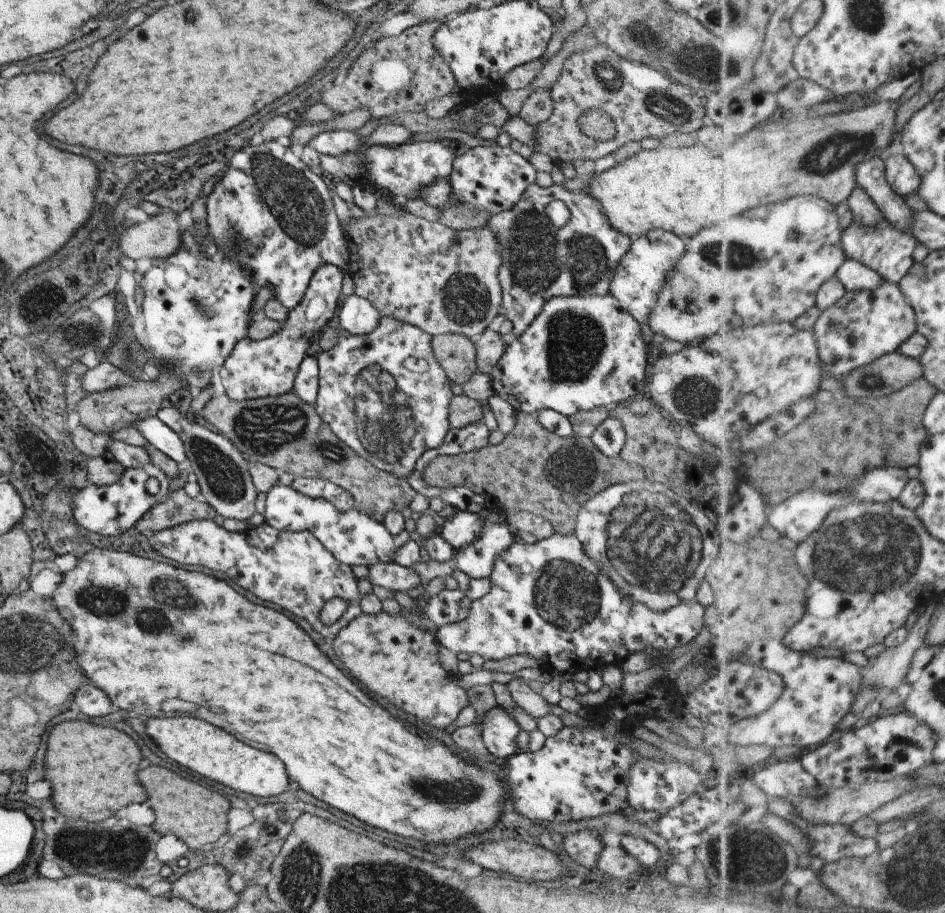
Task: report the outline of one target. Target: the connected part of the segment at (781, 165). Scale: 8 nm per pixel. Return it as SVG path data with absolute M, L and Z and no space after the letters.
M895 98L886 99L817 119L789 115L778 122L758 126L749 134L724 140L715 148L698 141L685 148L660 145L655 150L642 149L608 171L594 175L585 191L602 204L610 226L624 236L636 238L662 229L686 241L718 220L732 220L762 204L776 204L796 196L820 196L836 206L849 204L859 187L858 166L872 158L880 158L892 146L896 138L898 108L900 102Z

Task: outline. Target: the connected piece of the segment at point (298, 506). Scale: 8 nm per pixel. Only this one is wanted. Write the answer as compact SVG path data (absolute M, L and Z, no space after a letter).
M272 486L266 494L266 512L263 515L268 526L278 532L312 532L339 562L350 567L370 567L380 562L392 563L394 552L402 548L404 542L411 540L411 534L405 529L398 536L392 536L383 524L373 520L366 512L360 512L356 507L346 512L336 512L336 506L332 506L328 500L308 498L300 492L294 492L290 486Z

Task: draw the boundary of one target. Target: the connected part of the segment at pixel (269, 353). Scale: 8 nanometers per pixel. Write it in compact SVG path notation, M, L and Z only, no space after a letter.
M332 264L320 266L312 275L304 298L288 311L279 331L265 339L252 340L246 335L239 340L219 372L225 393L232 400L247 401L277 397L292 391L300 363L308 356L306 350L311 346L312 338L318 336L334 318L342 284L343 271L340 268Z

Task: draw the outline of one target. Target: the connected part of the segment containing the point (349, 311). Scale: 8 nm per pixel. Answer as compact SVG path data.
M356 294L346 296L341 302L336 325L348 335L362 336L377 329L381 316L378 309L371 303Z

